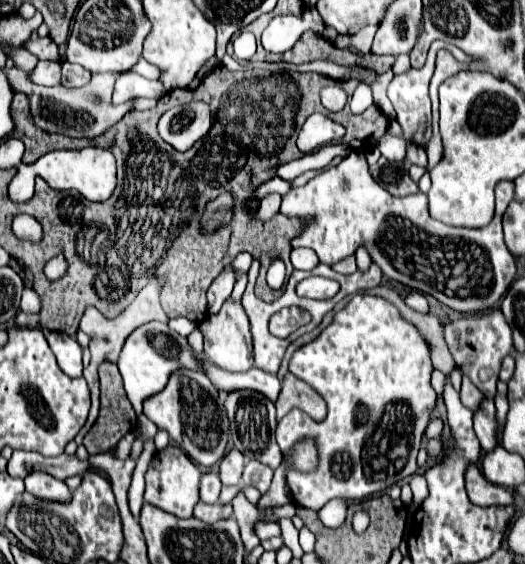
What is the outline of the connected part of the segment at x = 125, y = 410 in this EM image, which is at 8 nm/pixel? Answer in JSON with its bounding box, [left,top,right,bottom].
[83,370,137,454]

